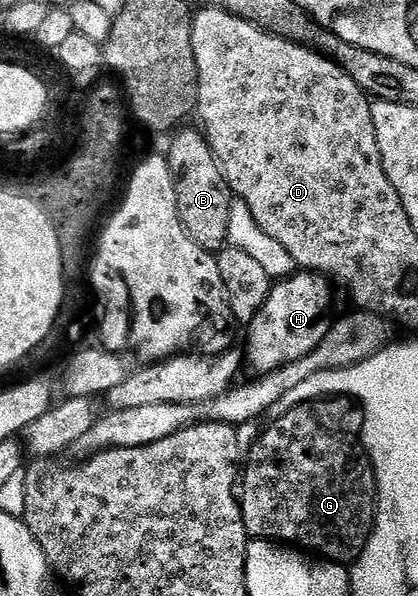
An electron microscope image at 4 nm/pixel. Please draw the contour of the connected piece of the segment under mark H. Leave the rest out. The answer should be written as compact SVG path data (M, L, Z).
M303 270L274 283L265 304L246 327L246 365L252 366L260 376L309 356L330 328L330 318L327 318L333 304L332 289L330 279L315 271Z

